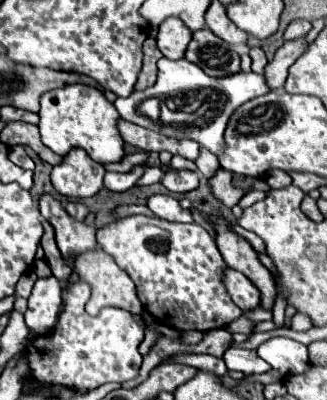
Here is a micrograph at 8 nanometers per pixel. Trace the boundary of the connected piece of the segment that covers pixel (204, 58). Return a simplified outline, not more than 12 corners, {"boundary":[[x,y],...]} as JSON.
{"boundary":[[207,28],[185,58],[209,76],[239,72],[239,54]]}

